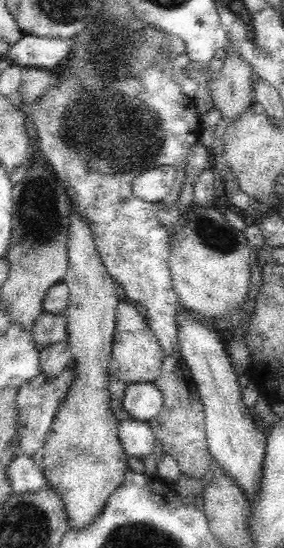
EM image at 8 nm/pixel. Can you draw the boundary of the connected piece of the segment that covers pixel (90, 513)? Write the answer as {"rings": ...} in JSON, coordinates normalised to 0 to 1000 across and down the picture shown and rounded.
{"rings":[[[250,396],[239,412],[236,460],[239,487],[222,513],[239,522],[239,553],[225,577],[236,582],[239,631],[264,657],[257,672],[268,690],[236,715],[229,732],[187,759],[165,803],[144,818],[151,832],[144,852],[173,889],[190,891],[232,923],[232,938],[250,965],[285,967],[320,956],[363,931],[384,905],[426,887],[447,861],[461,858],[447,841],[458,832],[433,823],[415,801],[419,765],[398,757],[394,728],[384,715],[391,697],[387,662],[405,608],[405,566],[419,538],[405,536],[405,515],[377,496],[327,438],[320,414],[299,400]]]}

